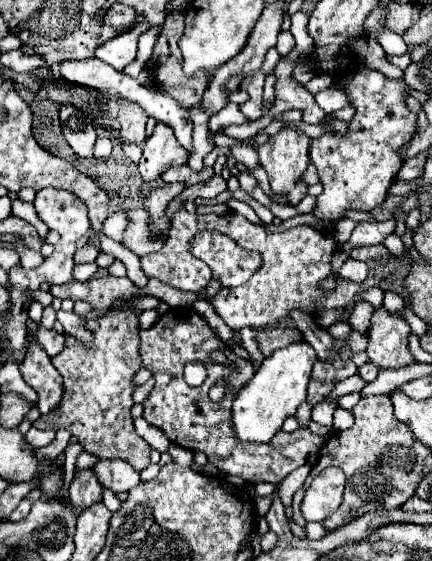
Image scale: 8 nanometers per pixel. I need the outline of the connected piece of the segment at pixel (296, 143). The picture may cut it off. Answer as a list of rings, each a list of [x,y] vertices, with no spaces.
[[[283,128],[275,136],[271,136],[271,140],[267,144],[257,148],[259,158],[261,158],[261,166],[269,176],[269,186],[271,186],[273,196],[283,194],[287,206],[297,206],[307,196],[309,186],[301,180],[301,176],[305,174],[305,170],[309,166],[309,140],[311,138],[299,130]]]

